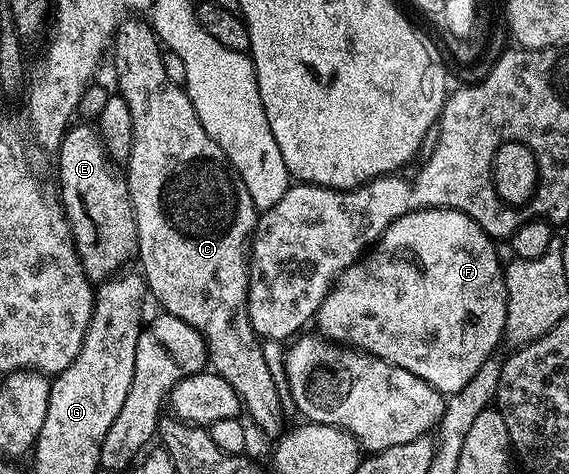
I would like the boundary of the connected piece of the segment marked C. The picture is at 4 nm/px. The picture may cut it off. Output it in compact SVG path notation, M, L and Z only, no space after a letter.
M126 19L118 27L112 42L117 96L128 103L132 111L132 147L130 160L124 165L124 180L130 192L130 202L136 215L138 228L137 260L142 260L140 272L151 298L162 304L161 308L176 319L196 330L204 342L208 365L236 391L245 412L255 425L271 439L283 434L282 401L278 398L278 385L274 373L266 362L263 342L256 336L246 310L250 286L248 242L253 238L258 223L259 210L248 195L248 187L235 173L224 151L210 138L179 82L168 79L163 46L149 24L142 19Z

